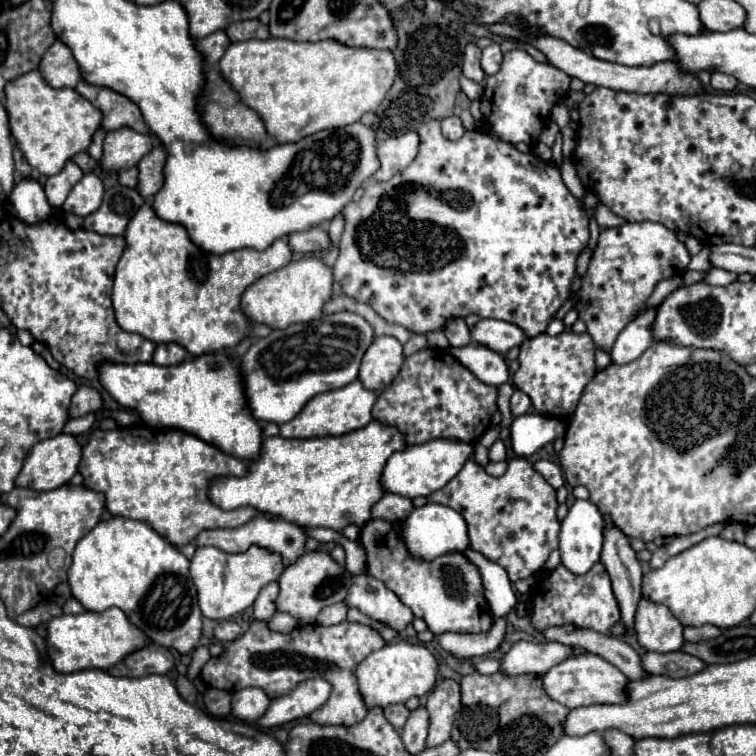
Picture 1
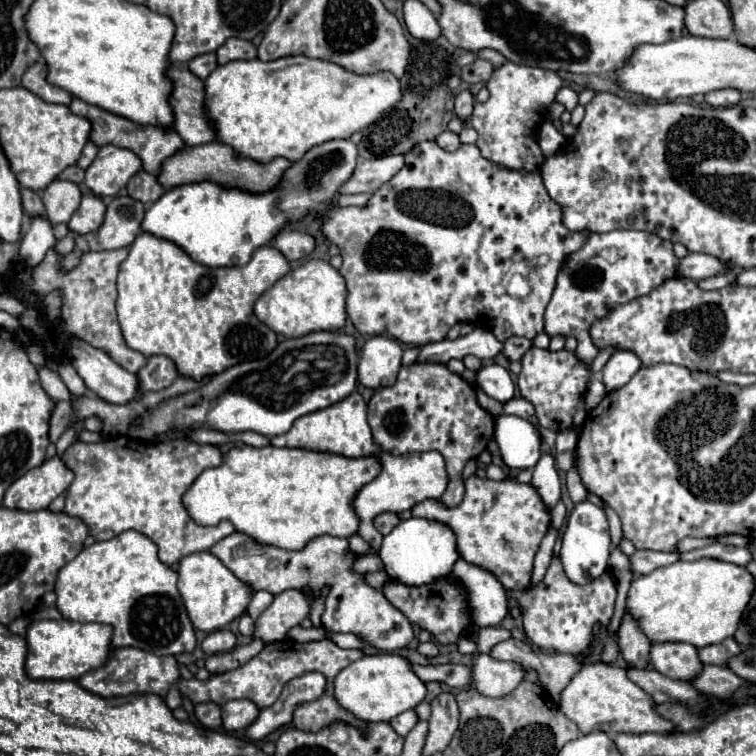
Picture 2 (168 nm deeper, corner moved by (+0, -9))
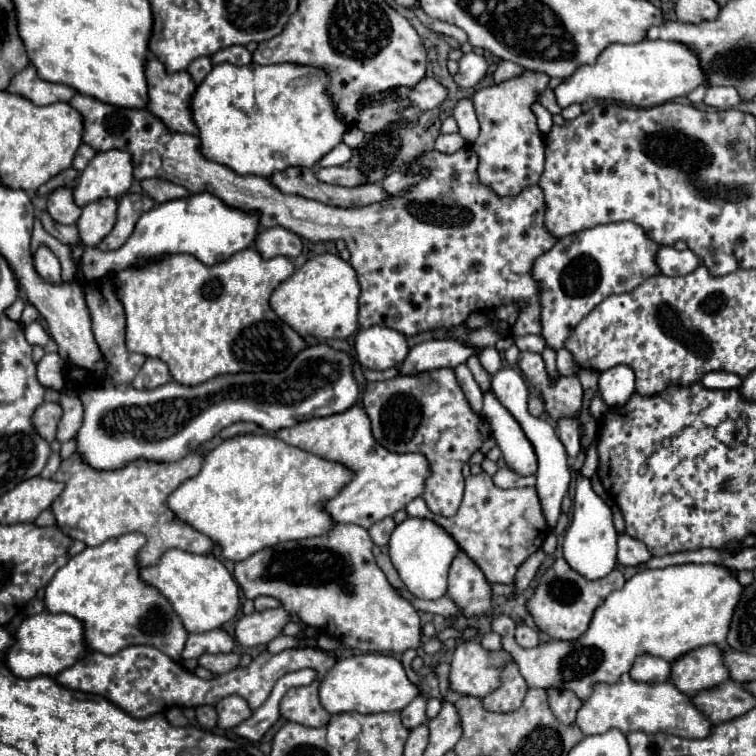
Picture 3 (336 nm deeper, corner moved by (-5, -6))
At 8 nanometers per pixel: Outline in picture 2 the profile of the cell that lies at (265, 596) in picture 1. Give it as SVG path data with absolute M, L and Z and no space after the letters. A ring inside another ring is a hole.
M260 590L260 592L256 592L254 596L252 596L252 600L250 600L250 604L248 604L248 608L246 608L246 612L250 614L250 618L252 620L256 620L268 606L270 606L270 602L274 600L274 596L270 594L270 592L264 592L264 590Z

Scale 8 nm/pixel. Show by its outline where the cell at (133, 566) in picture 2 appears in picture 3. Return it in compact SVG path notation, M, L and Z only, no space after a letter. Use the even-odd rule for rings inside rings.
M127 533L115 539L109 539L97 547L87 547L79 555L71 557L65 567L57 571L57 575L51 579L51 583L45 589L45 607L49 613L67 613L85 623L85 641L89 649L101 651L105 655L113 655L115 651L121 651L129 645L151 645L169 655L171 659L179 661L185 641L189 637L187 629L183 627L183 621L175 613L171 601L153 585L145 583L141 579L141 567L139 567L139 551L145 545L145 535L141 533Z

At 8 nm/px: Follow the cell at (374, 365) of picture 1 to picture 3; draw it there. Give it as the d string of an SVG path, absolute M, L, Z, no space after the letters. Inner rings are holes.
M389 327L361 329L355 337L355 349L359 363L371 371L385 371L401 365L409 353L405 335Z

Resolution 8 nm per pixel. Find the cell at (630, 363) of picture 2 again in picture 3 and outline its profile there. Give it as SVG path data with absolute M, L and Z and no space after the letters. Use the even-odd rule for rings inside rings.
M615 365L603 371L599 377L599 393L609 407L619 407L627 403L633 391L635 391L635 373L629 365Z

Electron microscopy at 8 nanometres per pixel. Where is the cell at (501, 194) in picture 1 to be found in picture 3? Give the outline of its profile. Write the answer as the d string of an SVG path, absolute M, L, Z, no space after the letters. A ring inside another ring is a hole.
M77 93L71 101L83 119L85 119L85 133L83 141L91 145L95 151L107 151L111 147L123 149L133 155L133 169L135 179L149 179L159 177L171 183L185 187L189 193L209 191L217 195L229 207L237 207L243 211L259 211L261 213L261 227L269 229L281 225L299 237L309 241L335 241L343 239L351 253L351 267L357 271L357 281L361 285L359 295L359 325L373 327L383 325L395 329L403 335L419 335L425 331L437 329L451 329L461 323L471 313L489 313L493 307L501 307L507 303L517 303L519 317L511 327L511 335L529 335L541 333L541 291L539 281L533 279L531 267L535 259L549 251L559 239L553 237L543 223L545 217L545 199L539 185L525 187L519 195L513 197L499 197L491 187L483 185L477 175L479 157L473 147L463 147L457 153L439 153L439 151L425 151L417 157L409 167L407 173L415 175L423 169L431 169L425 179L417 185L409 187L407 191L389 197L381 203L365 205L365 207L331 207L319 201L303 199L299 195L285 195L275 189L269 179L257 175L239 175L233 169L215 163L201 153L201 141L195 135L173 133L165 127L161 119L155 119L147 109L121 109L107 103L101 103L93 97ZM505 271L517 275L517 279L507 279Z

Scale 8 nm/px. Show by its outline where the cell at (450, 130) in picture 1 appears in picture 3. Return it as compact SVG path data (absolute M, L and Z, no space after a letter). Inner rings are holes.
M447 133L447 135L439 135L435 141L435 149L441 153L455 153L461 147L465 147L465 139L459 133Z

